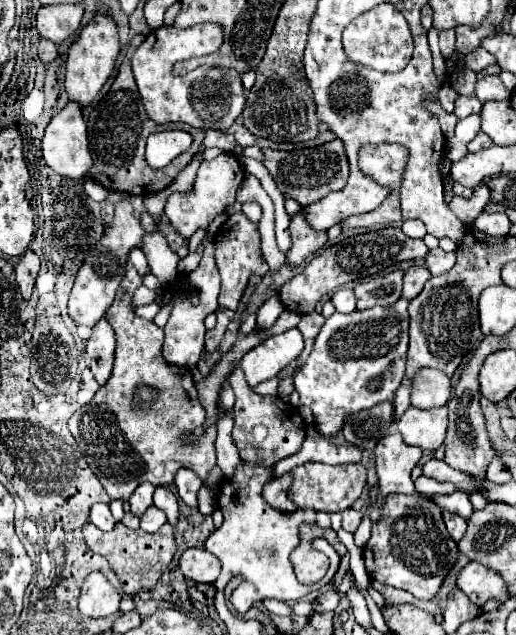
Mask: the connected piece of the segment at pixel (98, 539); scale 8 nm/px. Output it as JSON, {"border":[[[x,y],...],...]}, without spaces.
{"border":[[[87,522],[83,526],[83,538],[93,552],[107,558],[111,568],[117,572],[119,582],[123,586],[123,592],[127,596],[135,596],[139,590],[153,588],[157,584],[157,580],[161,578],[163,570],[173,560],[173,554],[177,550],[175,540],[173,540],[173,526],[171,524],[165,524],[155,534],[149,534],[149,532],[143,532],[143,530],[129,530],[121,522],[117,522],[111,532],[103,532],[97,526],[93,526],[91,522]]]}

